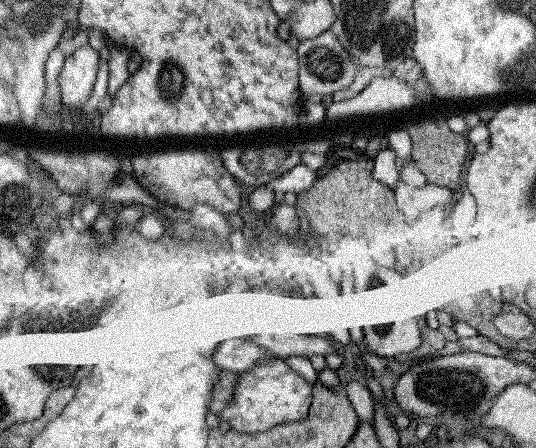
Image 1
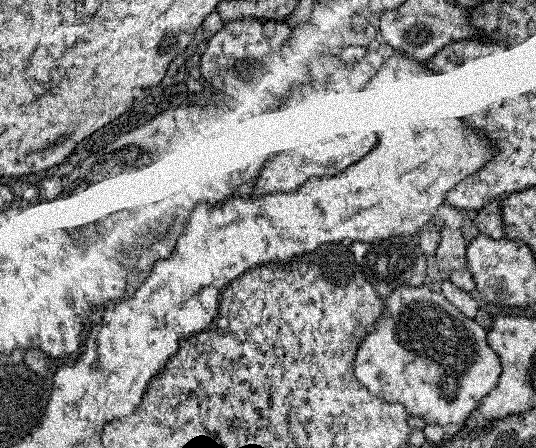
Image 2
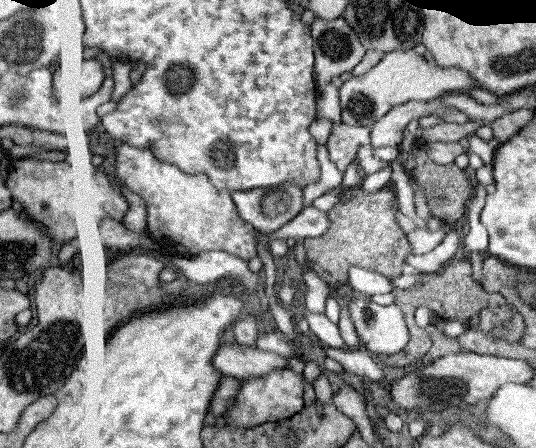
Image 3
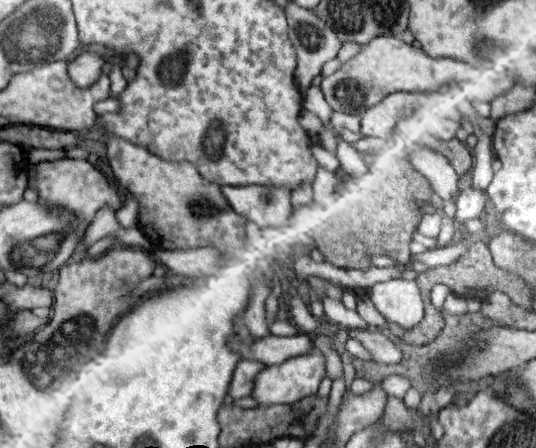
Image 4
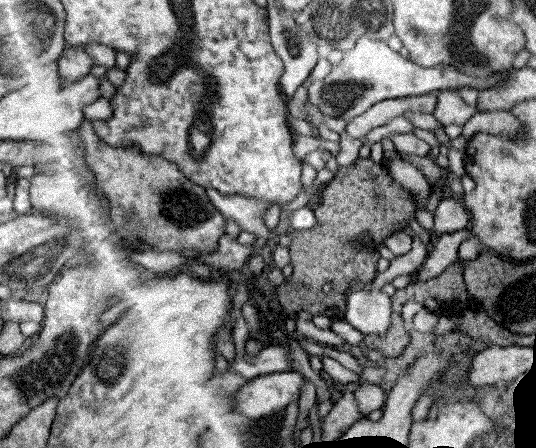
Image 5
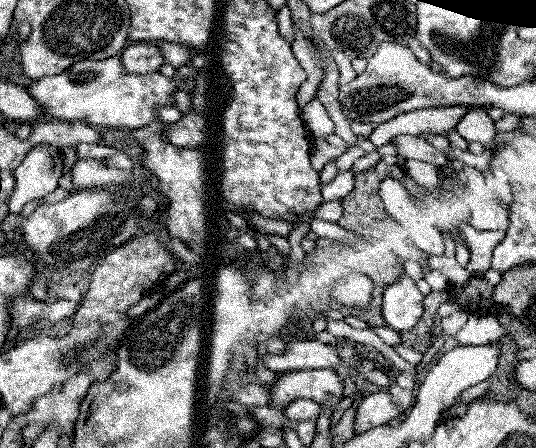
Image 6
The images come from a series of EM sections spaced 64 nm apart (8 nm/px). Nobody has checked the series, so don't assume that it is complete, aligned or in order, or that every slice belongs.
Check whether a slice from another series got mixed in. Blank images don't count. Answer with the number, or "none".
2

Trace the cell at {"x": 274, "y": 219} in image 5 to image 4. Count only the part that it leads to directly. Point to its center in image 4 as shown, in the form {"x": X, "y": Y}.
{"x": 301, "y": 196}

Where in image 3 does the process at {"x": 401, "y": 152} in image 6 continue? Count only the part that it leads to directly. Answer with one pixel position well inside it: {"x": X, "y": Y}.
{"x": 445, "y": 154}

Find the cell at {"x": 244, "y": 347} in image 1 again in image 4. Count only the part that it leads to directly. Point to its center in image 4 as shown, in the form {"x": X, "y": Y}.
{"x": 272, "y": 350}

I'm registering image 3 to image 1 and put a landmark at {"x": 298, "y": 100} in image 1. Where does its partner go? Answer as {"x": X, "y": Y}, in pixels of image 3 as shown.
{"x": 311, "y": 81}

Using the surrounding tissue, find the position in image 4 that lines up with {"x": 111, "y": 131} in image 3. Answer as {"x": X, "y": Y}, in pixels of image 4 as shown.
{"x": 105, "y": 129}

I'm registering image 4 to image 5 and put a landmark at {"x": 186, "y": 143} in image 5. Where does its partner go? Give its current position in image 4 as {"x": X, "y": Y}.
{"x": 203, "y": 139}

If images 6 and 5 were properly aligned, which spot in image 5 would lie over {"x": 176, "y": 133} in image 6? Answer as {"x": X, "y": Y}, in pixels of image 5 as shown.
{"x": 110, "y": 131}

